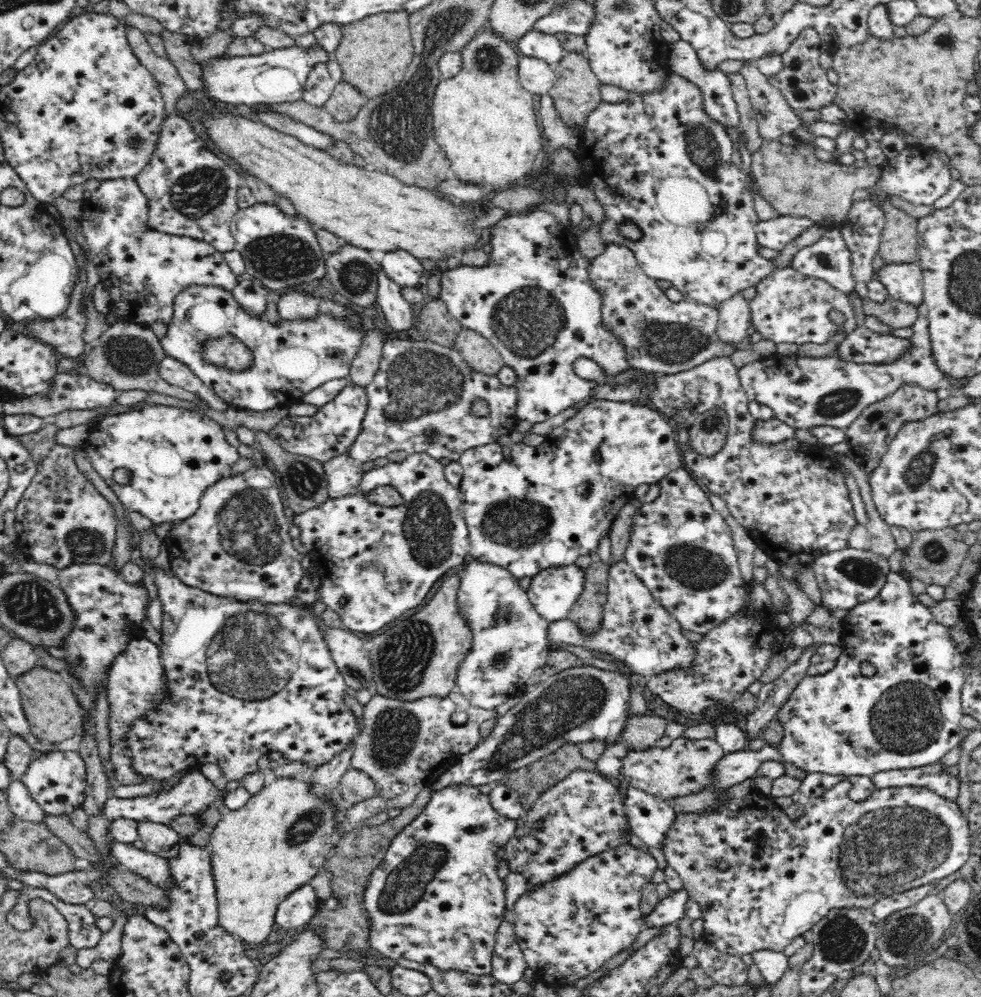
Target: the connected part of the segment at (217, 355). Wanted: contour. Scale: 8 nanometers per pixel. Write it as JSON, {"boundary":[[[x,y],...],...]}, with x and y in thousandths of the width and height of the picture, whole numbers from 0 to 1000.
{"boundary":[[[228,336],[221,340],[210,340],[206,345],[206,357],[210,363],[228,371],[247,373],[259,363],[255,349],[239,336]]]}

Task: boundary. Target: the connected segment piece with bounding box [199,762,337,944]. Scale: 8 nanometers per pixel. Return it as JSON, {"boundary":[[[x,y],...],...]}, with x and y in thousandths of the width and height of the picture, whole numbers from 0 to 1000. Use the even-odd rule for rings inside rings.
{"boundary":[[[210,764],[204,773],[222,792],[217,807],[223,812],[225,821],[219,828],[214,842],[216,847],[215,864],[217,882],[221,895],[223,928],[234,937],[243,937],[253,947],[269,945],[280,927],[279,919],[285,905],[295,897],[314,886],[332,865],[332,857],[343,847],[340,842],[344,827],[344,814],[338,803],[322,799],[317,786],[303,780],[287,779],[273,788],[268,788],[263,796],[256,798],[251,808],[234,812],[228,807],[227,792],[232,784],[225,770]]]}

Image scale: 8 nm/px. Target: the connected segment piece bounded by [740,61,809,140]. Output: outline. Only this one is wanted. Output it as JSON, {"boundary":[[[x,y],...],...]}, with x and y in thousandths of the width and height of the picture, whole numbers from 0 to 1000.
{"boundary":[[[756,61],[754,74],[759,79],[771,121],[773,132],[780,140],[788,140],[798,134],[808,134],[813,126],[824,126],[814,112],[803,105],[799,94],[783,83],[783,78],[770,66],[770,61]]]}

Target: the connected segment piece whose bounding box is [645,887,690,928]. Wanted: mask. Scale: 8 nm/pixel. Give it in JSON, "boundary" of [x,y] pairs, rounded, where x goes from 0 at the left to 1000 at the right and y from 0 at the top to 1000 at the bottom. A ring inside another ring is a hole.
{"boundary":[[[695,890],[685,894],[680,900],[674,902],[669,911],[660,917],[657,926],[661,931],[676,931],[695,923],[699,918],[699,905],[703,902],[701,894]]]}

